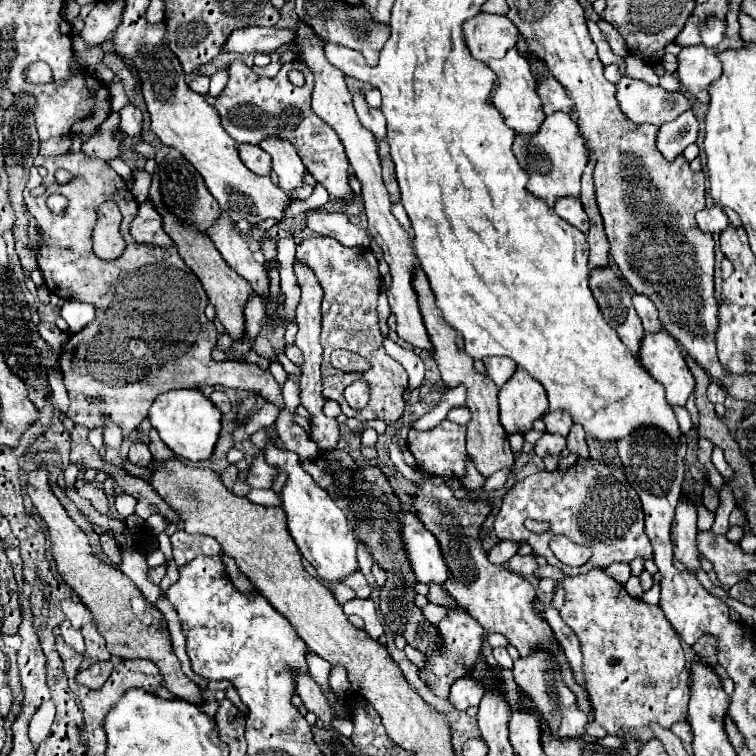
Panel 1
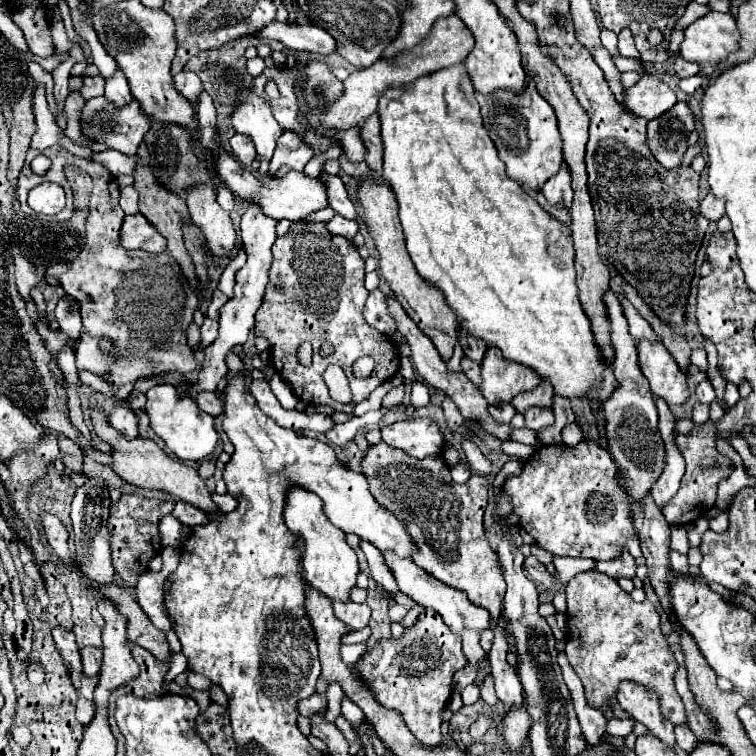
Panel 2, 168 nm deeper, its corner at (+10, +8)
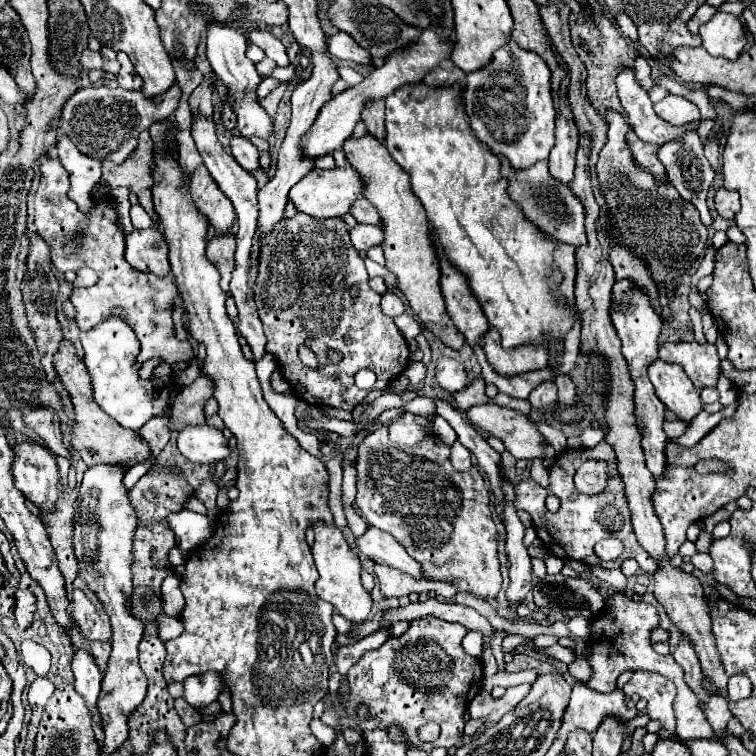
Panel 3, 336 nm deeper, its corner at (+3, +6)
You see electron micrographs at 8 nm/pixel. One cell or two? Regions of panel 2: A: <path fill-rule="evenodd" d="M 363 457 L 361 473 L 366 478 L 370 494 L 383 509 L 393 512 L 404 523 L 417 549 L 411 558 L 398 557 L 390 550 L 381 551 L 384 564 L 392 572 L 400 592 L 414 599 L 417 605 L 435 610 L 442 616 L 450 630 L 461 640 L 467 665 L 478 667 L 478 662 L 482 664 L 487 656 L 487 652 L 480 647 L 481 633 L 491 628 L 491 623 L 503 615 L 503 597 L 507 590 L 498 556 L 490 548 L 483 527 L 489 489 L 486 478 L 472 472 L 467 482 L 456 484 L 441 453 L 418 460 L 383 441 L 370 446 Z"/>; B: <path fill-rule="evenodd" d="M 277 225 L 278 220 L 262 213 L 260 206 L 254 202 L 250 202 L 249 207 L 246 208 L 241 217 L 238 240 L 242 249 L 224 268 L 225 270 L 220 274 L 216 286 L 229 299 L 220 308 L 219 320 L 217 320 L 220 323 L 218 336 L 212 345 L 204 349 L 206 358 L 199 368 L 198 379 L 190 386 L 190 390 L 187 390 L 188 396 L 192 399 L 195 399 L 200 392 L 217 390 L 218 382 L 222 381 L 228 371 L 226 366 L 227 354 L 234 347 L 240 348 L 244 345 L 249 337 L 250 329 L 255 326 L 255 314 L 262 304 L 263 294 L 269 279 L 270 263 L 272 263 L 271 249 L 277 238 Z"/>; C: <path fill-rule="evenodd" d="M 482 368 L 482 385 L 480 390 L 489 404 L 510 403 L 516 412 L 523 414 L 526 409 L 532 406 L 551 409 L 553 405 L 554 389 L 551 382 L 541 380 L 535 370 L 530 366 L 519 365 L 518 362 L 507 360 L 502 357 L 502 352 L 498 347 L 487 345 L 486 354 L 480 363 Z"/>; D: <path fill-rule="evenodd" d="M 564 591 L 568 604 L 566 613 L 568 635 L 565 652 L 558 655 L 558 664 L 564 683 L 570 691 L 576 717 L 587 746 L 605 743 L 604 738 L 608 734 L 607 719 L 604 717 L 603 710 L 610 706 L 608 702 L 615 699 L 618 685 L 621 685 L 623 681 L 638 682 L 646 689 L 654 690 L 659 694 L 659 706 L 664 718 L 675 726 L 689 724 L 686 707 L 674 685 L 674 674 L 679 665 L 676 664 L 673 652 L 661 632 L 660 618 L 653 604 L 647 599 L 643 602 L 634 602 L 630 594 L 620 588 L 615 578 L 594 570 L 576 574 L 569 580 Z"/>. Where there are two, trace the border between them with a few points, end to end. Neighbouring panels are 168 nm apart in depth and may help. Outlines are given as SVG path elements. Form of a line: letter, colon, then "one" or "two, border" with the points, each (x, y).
A: two, border (410, 559), (440, 581), (460, 589), (473, 603), (481, 606), (489, 614), (492, 621)
B: two, border (242, 247), (246, 259), (235, 274), (235, 282), (232, 288), (233, 295), (228, 299)
C: two, border (542, 380), (532, 389), (518, 393), (510, 402)
D: two, border (564, 652), (569, 666), (581, 682), (585, 699), (592, 706), (602, 710)

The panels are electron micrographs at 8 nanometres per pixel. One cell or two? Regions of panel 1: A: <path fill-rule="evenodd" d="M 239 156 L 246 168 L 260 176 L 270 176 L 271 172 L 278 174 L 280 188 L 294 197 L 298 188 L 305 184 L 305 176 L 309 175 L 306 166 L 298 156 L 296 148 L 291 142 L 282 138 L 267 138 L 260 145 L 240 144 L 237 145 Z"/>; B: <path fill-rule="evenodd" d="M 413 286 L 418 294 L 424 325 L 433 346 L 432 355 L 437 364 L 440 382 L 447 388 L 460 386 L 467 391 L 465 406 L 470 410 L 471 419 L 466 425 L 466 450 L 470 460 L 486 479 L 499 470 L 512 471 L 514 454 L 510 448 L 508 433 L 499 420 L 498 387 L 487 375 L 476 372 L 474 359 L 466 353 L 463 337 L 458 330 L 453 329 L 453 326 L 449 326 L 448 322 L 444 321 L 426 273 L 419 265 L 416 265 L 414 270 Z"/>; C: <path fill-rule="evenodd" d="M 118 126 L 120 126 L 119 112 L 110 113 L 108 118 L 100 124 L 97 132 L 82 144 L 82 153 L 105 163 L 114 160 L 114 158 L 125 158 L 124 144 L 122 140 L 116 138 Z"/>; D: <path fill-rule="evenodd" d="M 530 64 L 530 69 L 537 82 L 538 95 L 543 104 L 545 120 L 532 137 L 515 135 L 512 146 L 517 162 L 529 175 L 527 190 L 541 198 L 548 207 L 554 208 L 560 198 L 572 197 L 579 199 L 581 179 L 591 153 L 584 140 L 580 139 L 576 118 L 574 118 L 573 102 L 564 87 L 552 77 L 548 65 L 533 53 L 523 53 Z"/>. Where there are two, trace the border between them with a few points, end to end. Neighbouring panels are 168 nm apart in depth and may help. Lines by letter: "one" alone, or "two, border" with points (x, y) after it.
A: two, border (259, 146), (270, 156), (270, 164), (273, 171)
B: one
C: one
D: two, border (545, 115), (561, 110), (573, 116)

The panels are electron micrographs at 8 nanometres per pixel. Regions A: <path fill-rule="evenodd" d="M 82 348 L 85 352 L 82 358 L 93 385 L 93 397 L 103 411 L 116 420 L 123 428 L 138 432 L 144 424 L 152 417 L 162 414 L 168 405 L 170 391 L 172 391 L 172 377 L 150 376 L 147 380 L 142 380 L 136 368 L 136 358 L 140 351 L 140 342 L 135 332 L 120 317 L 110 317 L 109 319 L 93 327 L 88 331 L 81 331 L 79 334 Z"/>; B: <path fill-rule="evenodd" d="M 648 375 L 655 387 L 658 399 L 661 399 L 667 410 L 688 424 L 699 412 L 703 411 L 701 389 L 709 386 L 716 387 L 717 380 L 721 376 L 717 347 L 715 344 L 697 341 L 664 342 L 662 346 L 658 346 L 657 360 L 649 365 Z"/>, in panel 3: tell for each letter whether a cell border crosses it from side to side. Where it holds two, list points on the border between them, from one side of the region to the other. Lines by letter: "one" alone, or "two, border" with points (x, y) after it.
A: one
B: two, border (657, 357), (665, 361), (677, 363), (684, 370), (690, 381), (700, 390)

